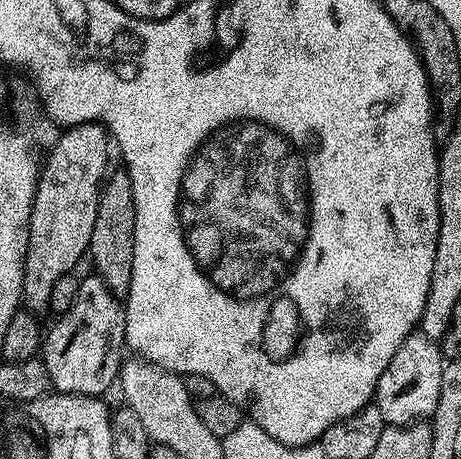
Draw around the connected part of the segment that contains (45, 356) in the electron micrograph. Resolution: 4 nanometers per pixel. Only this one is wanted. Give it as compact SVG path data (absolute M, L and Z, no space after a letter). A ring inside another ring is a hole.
M90 273L87 279L79 282L74 304L55 319L58 320L45 332L40 352L42 364L48 369L51 388L63 395L105 396L105 391L115 386L124 362L122 351L126 347L126 312L119 296L110 292L98 274Z

